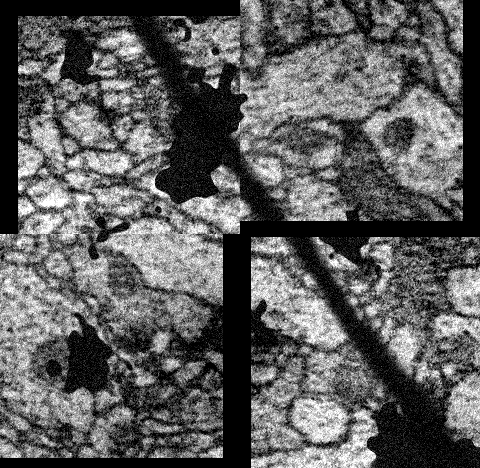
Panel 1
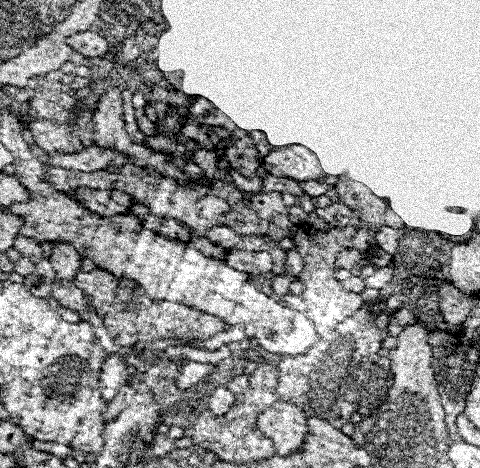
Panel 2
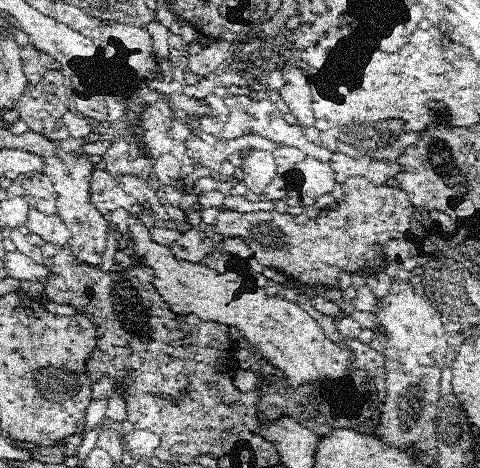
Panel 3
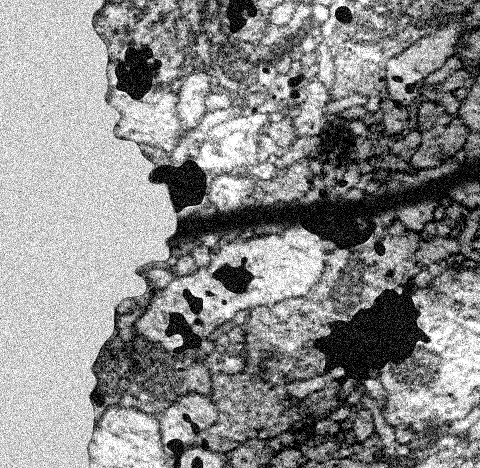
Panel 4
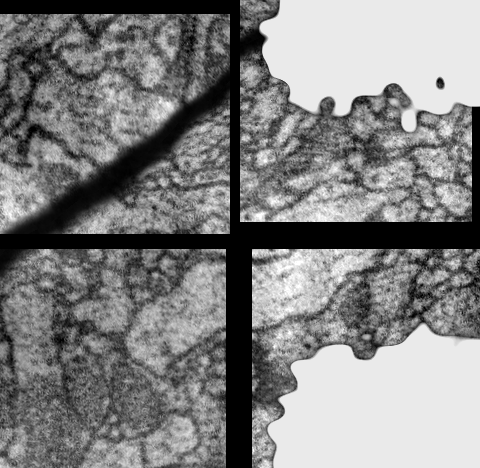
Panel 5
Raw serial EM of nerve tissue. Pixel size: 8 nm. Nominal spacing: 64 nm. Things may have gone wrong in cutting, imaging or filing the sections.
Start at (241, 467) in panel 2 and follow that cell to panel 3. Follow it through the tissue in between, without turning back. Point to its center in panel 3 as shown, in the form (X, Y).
(352, 467)

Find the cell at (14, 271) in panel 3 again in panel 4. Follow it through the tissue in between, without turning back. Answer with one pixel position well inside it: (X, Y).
(441, 248)

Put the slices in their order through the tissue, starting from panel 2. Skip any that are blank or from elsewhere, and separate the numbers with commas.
2, 1, 5, 4, 3

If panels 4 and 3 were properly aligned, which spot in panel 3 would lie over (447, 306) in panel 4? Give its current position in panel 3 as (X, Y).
(28, 324)

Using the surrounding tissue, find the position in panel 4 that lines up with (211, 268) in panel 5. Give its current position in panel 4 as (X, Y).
(237, 248)

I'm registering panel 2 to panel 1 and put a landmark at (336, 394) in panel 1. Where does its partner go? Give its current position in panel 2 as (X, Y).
(300, 408)

